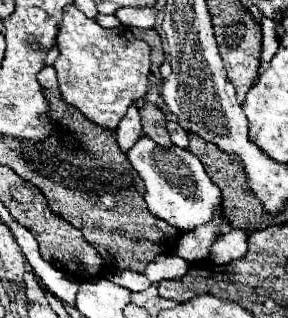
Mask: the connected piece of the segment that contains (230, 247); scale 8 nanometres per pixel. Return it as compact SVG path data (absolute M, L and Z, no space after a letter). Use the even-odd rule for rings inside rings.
M232 228L230 232L222 234L214 242L214 248L210 250L210 258L216 264L228 264L242 258L246 254L246 240L248 240L248 234L244 230Z

